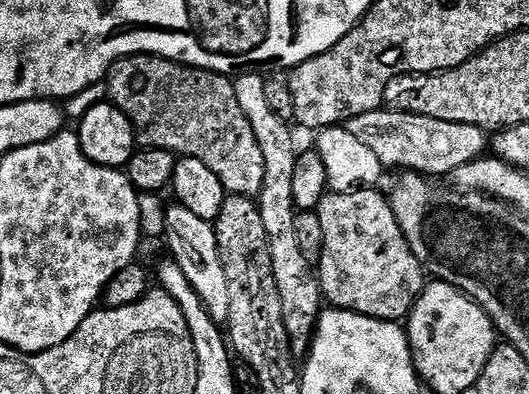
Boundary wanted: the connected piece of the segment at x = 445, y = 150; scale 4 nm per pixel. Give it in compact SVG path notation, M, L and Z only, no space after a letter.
M386 107L374 109L346 122L346 129L369 147L388 170L399 169L421 173L432 179L443 179L454 174L462 165L478 161L489 149L489 137L476 125L429 119L412 113L394 113Z

